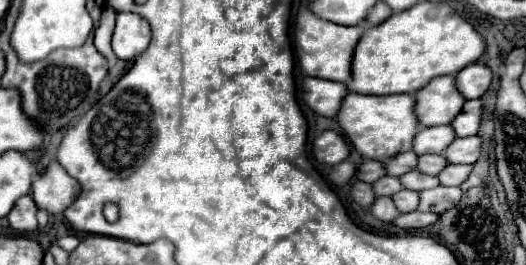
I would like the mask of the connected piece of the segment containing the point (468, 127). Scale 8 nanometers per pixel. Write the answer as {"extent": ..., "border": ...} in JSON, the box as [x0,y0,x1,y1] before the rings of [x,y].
{"extent":[450,99,482,137],"border":[[[472,99],[472,101],[464,103],[464,109],[454,117],[454,121],[450,125],[458,137],[476,135],[478,125],[480,125],[480,115],[482,115],[482,101]]]}

